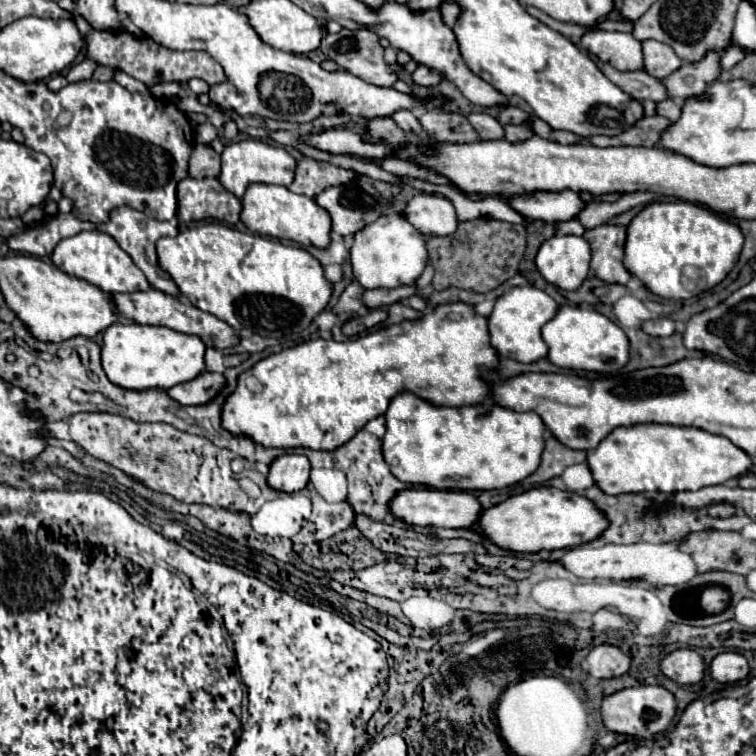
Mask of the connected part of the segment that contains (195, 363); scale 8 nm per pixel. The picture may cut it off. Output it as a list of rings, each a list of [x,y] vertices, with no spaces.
[[[112,323],[104,329],[102,367],[108,379],[126,389],[166,389],[186,383],[204,371],[206,345],[196,335],[180,333],[170,327],[138,325],[138,323]]]

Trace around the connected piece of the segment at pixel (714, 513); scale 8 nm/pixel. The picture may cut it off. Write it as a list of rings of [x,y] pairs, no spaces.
[[[718,503],[718,505],[710,505],[710,507],[706,507],[706,511],[708,511],[708,515],[710,517],[732,517],[734,513],[736,513],[736,509],[732,507],[732,505],[728,505],[728,503]]]

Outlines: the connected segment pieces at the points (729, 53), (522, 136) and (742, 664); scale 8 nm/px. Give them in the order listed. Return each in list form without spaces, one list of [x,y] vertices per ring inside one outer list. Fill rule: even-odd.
[[[728,47],[720,59],[720,65],[726,69],[726,67],[732,67],[734,63],[738,63],[740,59],[744,57],[744,51],[738,49],[738,47]]]
[[[506,125],[504,131],[506,131],[506,139],[510,143],[520,143],[520,141],[526,141],[534,135],[528,125]]]
[[[736,651],[720,653],[710,663],[712,677],[720,683],[736,683],[748,675],[748,661]]]

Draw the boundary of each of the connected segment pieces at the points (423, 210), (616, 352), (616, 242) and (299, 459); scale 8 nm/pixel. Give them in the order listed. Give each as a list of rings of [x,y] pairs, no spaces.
[[[418,193],[406,205],[404,217],[424,235],[450,235],[458,225],[450,199],[432,193]]]
[[[562,305],[554,319],[542,327],[542,339],[548,345],[546,359],[558,367],[576,371],[618,373],[628,363],[628,343],[624,331],[608,317],[582,307]]]
[[[600,225],[582,235],[592,249],[590,269],[604,283],[628,283],[630,273],[626,271],[624,259],[624,241],[626,229],[618,225]]]
[[[288,453],[270,463],[266,483],[268,483],[268,487],[272,487],[276,491],[294,493],[308,485],[308,475],[310,475],[308,459],[304,455]]]

